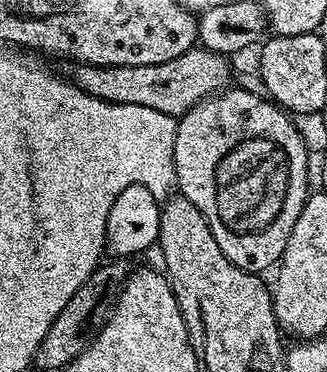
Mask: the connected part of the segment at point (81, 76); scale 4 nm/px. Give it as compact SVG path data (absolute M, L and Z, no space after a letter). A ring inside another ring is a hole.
M196 46L169 62L149 66L97 66L96 64L72 63L69 79L85 94L114 104L149 106L149 110L161 110L161 114L181 117L208 96L214 96L228 87L233 76L228 57L220 52Z

